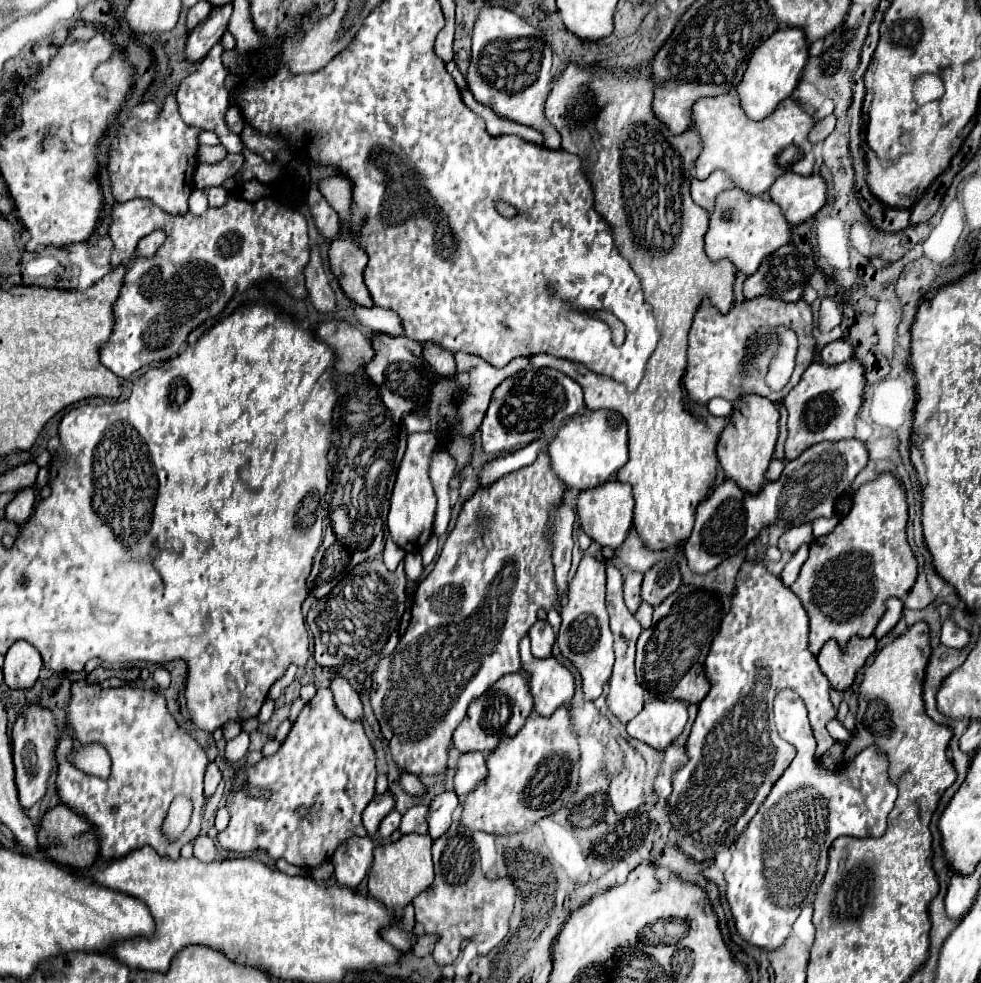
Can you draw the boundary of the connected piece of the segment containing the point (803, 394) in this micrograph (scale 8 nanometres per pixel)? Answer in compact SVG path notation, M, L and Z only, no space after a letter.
M852 358L842 364L826 366L818 362L816 366L808 366L792 392L784 398L784 406L788 410L788 440L786 440L786 460L796 460L804 450L818 442L838 442L856 436L856 422L860 418L860 410L864 406L864 386L866 386L866 372L864 366Z

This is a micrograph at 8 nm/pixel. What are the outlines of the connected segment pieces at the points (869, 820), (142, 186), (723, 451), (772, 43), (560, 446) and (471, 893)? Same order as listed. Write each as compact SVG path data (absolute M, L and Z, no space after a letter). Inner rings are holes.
M782 690L774 698L774 722L778 734L788 740L792 746L796 746L796 758L790 762L790 766L784 770L784 774L776 780L772 786L768 798L760 806L760 812L750 820L746 830L740 834L740 838L734 844L732 862L726 868L726 898L730 902L730 910L736 920L738 934L760 948L774 950L782 946L782 942L788 938L794 920L798 918L800 910L812 902L816 886L820 886L826 864L828 864L828 848L830 844L842 836L852 834L856 838L868 838L868 836L882 836L886 832L888 814L894 808L896 796L898 796L898 784L892 782L888 776L888 758L876 748L868 746L862 752L854 756L852 762L844 762L836 766L836 770L824 770L820 766L820 760L814 756L816 742L808 724L806 706L802 698L792 690Z
M174 92L166 98L164 110L160 112L154 124L146 124L138 118L128 118L108 158L114 198L118 202L126 202L132 198L146 198L168 214L186 214L188 196L194 190L194 170L198 164L196 160L198 134L200 128L192 128L182 122ZM190 154L194 156L194 162L190 162Z
M748 396L740 410L734 410L728 418L728 426L718 440L718 460L724 474L734 480L744 492L758 494L766 482L766 470L770 466L774 444L778 438L778 408L766 398Z
M800 28L776 30L754 52L754 56L748 62L748 68L744 72L744 78L742 78L740 86L736 88L744 112L752 120L768 118L776 110L776 106L794 92L794 88L802 76L802 70L806 66L806 60L808 60L808 42L806 42L804 32L800 32Z
M594 410L576 414L566 420L548 446L554 474L576 490L590 490L614 478L620 466L628 462L628 428L626 420L612 410Z
M452 826L446 834L434 840L432 856L436 878L428 890L420 892L412 900L412 904L416 910L416 922L424 926L424 932L440 934L440 940L432 952L434 960L438 964L452 964L460 952L460 942L466 938L478 942L480 954L488 954L508 934L516 886L510 878L484 878L474 840L470 834L466 834L464 840L464 832L458 826Z

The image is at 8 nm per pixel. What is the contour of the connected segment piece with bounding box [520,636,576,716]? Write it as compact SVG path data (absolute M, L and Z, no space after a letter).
M529 636L520 642L522 668L530 674L530 692L534 696L534 710L542 716L550 716L558 706L566 704L574 696L574 676L553 656L536 660L530 654Z

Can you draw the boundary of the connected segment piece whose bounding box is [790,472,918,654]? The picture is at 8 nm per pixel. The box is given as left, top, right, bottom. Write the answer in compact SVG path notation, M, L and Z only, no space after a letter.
M878 474L876 480L866 482L854 494L850 512L840 520L840 524L826 536L816 538L810 546L810 556L804 562L798 580L790 586L792 592L800 598L802 606L810 618L810 652L818 654L828 640L836 640L840 648L848 646L852 636L868 638L874 634L880 618L886 612L888 598L902 598L916 582L918 562L906 538L908 522L908 504L906 490L894 478L894 474Z

